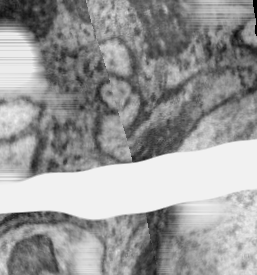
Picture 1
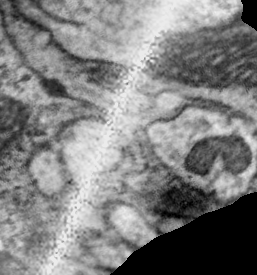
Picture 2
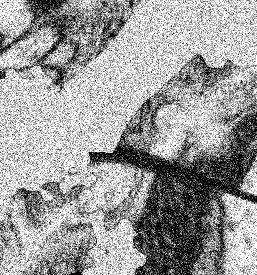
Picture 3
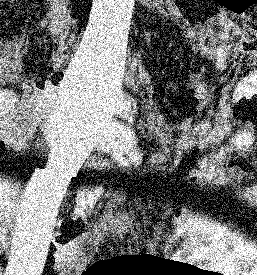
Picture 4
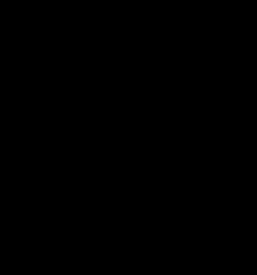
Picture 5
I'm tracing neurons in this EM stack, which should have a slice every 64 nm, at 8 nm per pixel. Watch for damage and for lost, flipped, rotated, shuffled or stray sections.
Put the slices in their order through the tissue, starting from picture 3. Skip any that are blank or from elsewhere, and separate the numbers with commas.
3, 1, 2, 4

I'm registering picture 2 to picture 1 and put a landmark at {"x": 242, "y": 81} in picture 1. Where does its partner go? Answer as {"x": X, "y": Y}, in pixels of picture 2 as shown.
{"x": 10, "y": 29}

